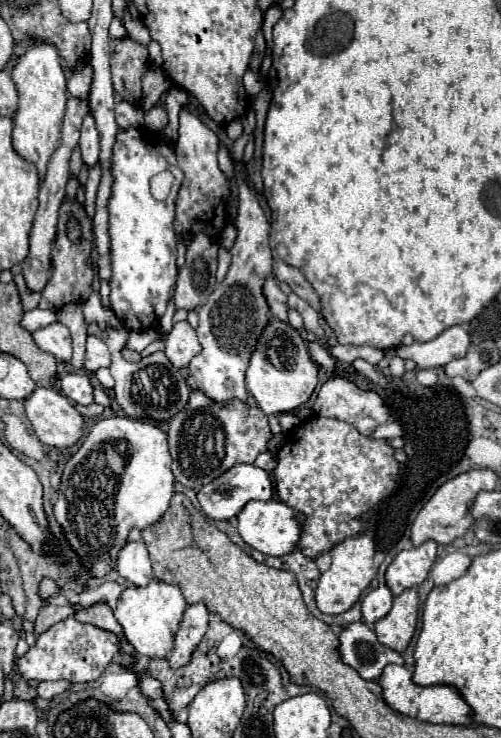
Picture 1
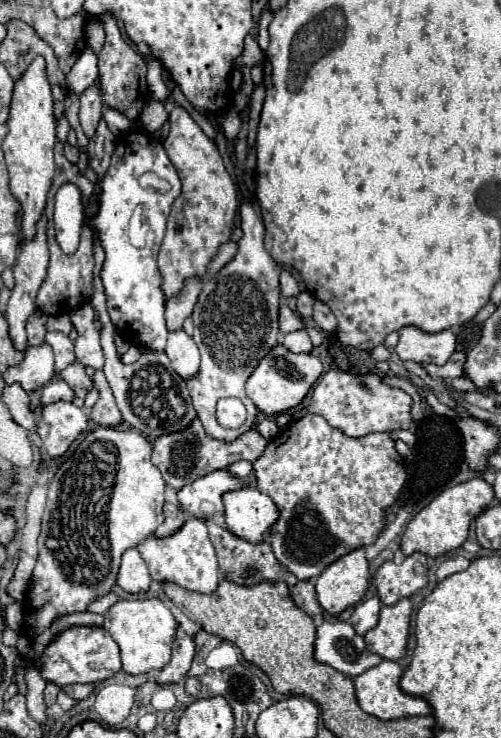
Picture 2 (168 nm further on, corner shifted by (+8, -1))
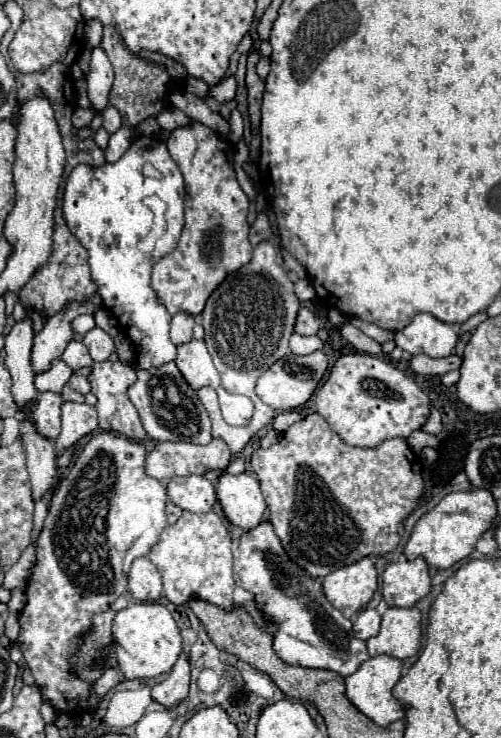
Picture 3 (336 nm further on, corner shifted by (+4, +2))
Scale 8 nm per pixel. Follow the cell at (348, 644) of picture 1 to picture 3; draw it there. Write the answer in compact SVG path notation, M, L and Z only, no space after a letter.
M269 520L259 522L253 530L241 536L233 558L237 586L253 592L263 618L277 626L273 634L273 650L285 664L351 676L365 660L369 660L365 642L351 634L351 620L325 598L321 582L287 556Z

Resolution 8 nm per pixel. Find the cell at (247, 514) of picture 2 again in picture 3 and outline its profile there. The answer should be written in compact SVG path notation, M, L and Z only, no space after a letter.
M221 474L217 480L217 498L227 520L243 530L255 528L265 514L265 498L259 488L259 480L253 474Z

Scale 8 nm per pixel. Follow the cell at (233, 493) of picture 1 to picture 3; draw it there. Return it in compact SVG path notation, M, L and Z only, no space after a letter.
M185 476L185 478L171 478L167 484L167 496L173 504L183 510L205 514L213 508L217 500L213 484L205 476Z

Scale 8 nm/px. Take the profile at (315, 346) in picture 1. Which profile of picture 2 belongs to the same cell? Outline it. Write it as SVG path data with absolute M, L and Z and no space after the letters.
M301 329L297 333L287 333L283 337L283 345L295 353L307 353L311 349L311 341L309 341L305 329Z

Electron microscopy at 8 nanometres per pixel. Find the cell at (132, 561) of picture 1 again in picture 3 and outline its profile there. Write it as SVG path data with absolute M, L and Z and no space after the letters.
M137 558L129 572L129 590L139 602L155 602L161 598L163 582L155 564L149 558Z

